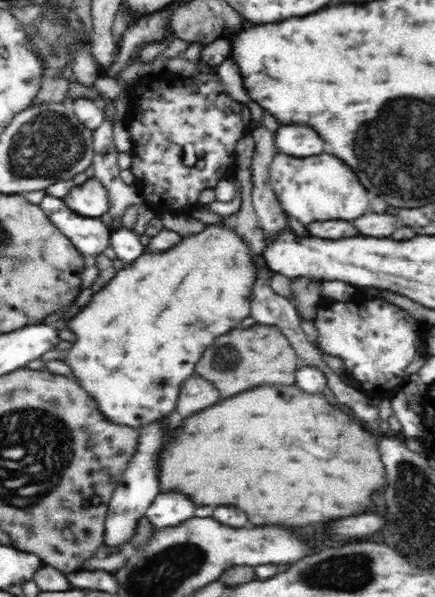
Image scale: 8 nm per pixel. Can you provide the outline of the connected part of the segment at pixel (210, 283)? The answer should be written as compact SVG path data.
M225 221L207 224L204 229L197 233L181 236L181 241L175 243L173 247L169 247L167 251L147 252L140 255L133 263L125 264L124 268L118 271L98 292L95 292L89 303L85 305L85 309L71 318L69 329L77 335L77 341L73 343L73 347L67 351L65 361L71 366L75 380L78 380L79 386L83 387L98 404L98 409L104 418L110 423L117 426L129 426L139 428L149 423L153 423L159 419L165 418L167 413L174 414L176 409L181 383L189 378L195 365L202 359L203 351L207 346L213 343L215 337L225 335L229 331L235 330L240 326L240 322L246 317L250 317L251 299L250 295L256 280L256 267L253 261L253 252L249 244L235 231L233 228L224 224Z

